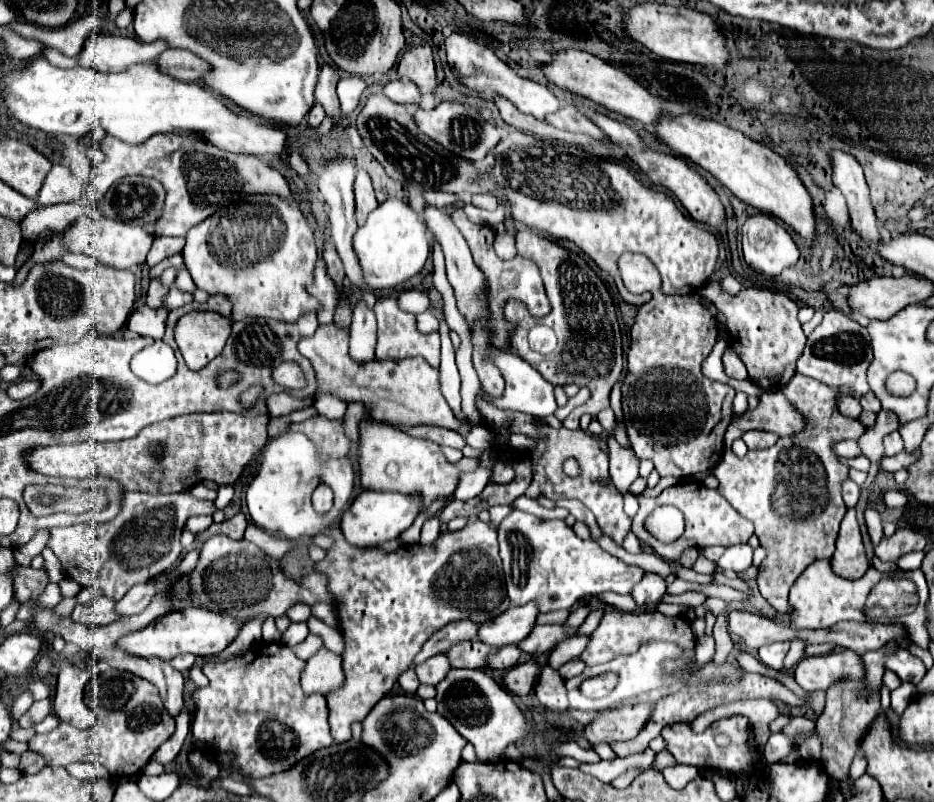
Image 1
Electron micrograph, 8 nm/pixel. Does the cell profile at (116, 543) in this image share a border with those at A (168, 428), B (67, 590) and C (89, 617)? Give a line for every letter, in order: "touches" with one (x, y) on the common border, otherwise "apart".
A: touches (156, 493)
B: touches (73, 581)
C: touches (108, 596)

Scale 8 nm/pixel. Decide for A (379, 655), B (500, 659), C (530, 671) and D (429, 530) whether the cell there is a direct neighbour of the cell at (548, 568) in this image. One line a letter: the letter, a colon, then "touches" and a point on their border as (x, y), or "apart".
A: touches (502, 566)
B: apart
C: apart
D: apart

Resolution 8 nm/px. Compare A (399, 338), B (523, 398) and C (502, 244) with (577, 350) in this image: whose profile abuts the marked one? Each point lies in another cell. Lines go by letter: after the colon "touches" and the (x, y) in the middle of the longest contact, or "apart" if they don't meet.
A: apart
B: touches (530, 366)
C: touches (515, 244)

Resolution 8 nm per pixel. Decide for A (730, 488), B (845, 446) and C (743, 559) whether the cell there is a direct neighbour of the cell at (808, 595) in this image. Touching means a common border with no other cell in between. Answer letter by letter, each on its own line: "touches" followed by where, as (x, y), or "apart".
A: touches (797, 578)
B: apart
C: apart

